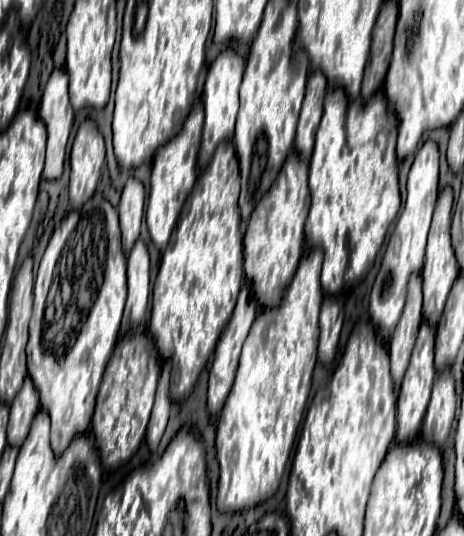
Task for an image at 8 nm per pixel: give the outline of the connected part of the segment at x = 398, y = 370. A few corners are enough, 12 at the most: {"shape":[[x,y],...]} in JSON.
{"shape":[[410,279],[408,301],[390,341],[396,389],[422,323],[422,279]]}

